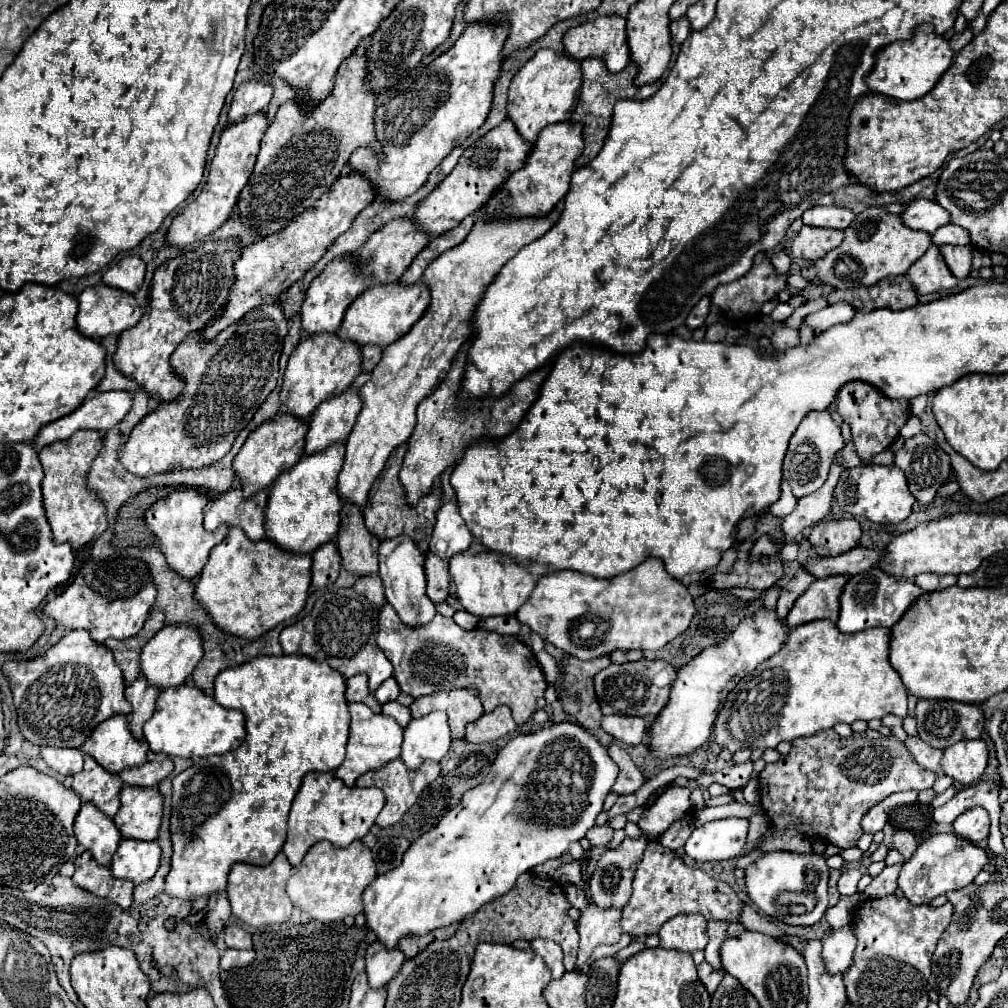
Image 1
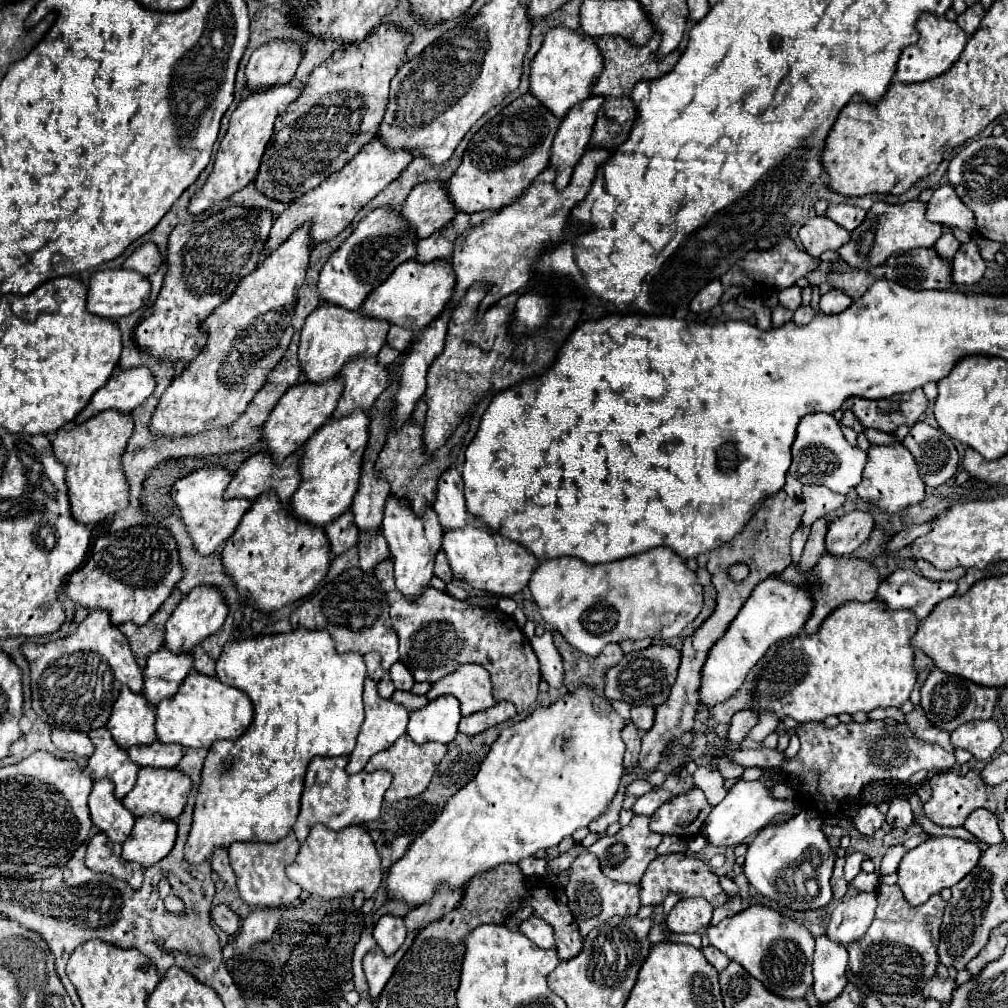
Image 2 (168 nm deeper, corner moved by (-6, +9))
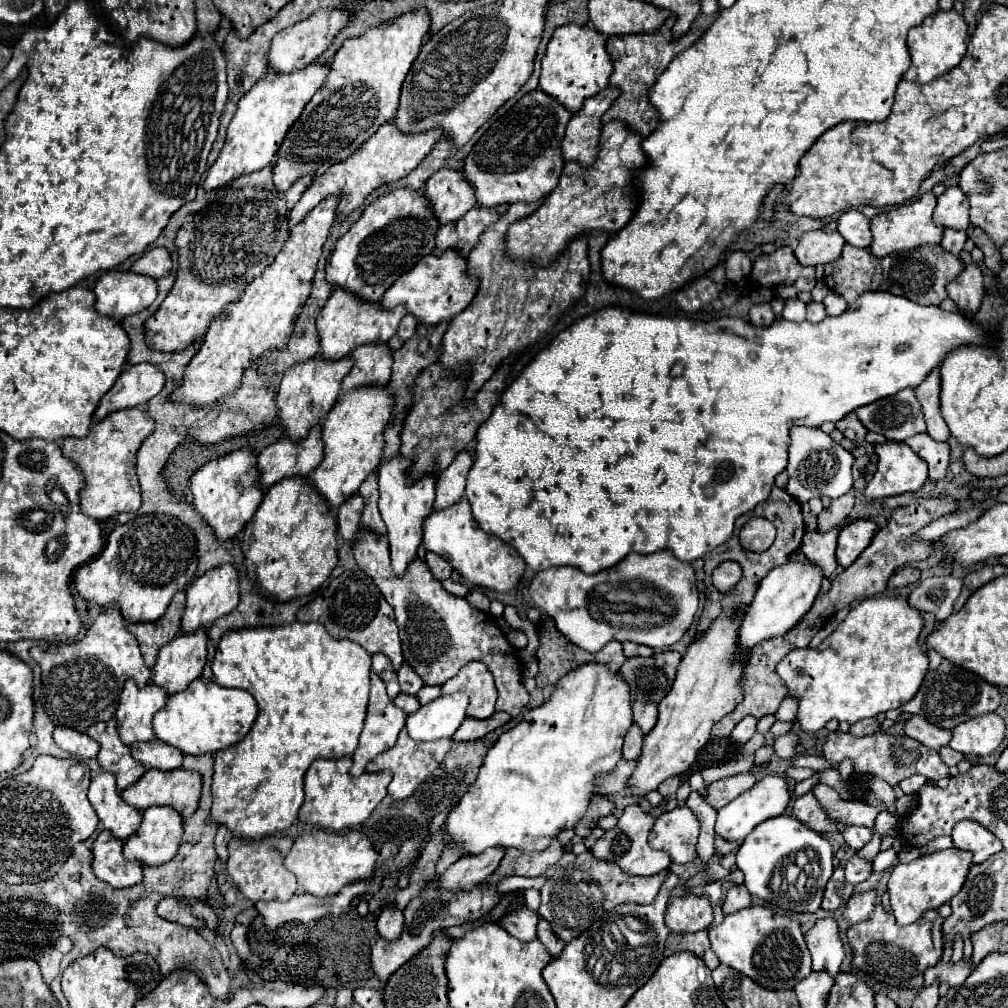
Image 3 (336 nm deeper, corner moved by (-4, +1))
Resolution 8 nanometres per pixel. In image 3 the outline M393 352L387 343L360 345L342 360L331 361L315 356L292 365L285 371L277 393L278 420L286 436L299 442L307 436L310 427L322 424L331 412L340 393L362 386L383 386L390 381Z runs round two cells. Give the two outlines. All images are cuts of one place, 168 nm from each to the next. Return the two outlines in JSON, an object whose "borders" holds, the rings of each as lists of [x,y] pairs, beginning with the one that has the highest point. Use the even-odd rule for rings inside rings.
{"borders":[[[[387,343],[360,345],[350,353],[353,358],[351,371],[341,382],[343,393],[362,386],[383,386],[390,381],[393,352]]],[[[315,356],[292,365],[285,371],[277,393],[276,405],[278,420],[283,425],[286,436],[299,442],[304,436],[307,436],[310,427],[322,424],[326,420],[339,394],[342,393],[341,382],[351,371],[353,363],[351,356],[335,361]]]]}

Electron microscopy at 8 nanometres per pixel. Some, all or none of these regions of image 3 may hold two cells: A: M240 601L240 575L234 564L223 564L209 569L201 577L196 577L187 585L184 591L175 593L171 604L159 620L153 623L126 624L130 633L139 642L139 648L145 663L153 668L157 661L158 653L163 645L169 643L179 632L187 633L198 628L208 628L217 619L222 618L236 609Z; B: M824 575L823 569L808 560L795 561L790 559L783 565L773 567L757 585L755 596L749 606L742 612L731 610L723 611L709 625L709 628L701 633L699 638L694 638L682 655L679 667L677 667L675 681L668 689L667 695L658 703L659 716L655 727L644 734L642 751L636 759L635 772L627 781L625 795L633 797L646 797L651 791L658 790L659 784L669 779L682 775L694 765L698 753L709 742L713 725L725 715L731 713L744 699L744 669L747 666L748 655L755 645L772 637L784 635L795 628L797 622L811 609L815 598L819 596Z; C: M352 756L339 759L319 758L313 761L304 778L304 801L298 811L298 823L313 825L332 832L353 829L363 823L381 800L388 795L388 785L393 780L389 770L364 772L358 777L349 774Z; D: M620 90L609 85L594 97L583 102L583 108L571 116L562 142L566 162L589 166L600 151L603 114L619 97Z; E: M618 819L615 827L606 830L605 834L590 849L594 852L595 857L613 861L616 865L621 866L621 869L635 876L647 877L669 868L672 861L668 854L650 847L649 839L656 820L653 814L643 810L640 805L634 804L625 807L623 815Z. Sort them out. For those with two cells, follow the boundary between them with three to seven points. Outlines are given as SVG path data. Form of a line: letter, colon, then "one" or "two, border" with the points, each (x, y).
A: two, border (184, 590), (185, 605), (180, 623), (181, 631)
B: two, border (746, 610), (741, 619), (738, 641), (739, 647), (747, 655)
C: one
D: one
E: one

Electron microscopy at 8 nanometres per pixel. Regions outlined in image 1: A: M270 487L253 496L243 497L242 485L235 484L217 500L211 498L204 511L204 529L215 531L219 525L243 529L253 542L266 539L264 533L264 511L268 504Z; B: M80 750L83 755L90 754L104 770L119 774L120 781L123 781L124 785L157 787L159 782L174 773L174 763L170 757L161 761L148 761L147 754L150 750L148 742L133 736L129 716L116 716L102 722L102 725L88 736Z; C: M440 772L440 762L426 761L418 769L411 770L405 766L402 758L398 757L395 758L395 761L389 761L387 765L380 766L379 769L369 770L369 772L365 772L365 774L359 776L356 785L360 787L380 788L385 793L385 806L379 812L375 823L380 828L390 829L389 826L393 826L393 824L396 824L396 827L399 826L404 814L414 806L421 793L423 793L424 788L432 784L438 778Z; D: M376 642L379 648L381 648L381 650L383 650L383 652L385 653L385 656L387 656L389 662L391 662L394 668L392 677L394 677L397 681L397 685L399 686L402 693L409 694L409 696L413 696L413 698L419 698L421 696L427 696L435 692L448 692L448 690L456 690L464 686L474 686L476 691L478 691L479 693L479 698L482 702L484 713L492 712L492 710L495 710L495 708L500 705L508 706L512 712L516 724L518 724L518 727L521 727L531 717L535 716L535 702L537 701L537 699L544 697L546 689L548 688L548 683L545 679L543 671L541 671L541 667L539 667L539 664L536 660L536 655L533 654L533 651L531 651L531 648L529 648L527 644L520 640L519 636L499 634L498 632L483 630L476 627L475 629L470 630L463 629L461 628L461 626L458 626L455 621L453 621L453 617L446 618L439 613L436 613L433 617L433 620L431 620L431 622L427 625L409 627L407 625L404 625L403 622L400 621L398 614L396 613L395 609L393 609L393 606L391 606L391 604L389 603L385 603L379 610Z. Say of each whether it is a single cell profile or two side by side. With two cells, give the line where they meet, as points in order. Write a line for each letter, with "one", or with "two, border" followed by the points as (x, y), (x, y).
A: one
B: two, border (147, 761), (140, 765), (133, 765), (130, 768), (122, 769), (118, 773)
C: one
D: one

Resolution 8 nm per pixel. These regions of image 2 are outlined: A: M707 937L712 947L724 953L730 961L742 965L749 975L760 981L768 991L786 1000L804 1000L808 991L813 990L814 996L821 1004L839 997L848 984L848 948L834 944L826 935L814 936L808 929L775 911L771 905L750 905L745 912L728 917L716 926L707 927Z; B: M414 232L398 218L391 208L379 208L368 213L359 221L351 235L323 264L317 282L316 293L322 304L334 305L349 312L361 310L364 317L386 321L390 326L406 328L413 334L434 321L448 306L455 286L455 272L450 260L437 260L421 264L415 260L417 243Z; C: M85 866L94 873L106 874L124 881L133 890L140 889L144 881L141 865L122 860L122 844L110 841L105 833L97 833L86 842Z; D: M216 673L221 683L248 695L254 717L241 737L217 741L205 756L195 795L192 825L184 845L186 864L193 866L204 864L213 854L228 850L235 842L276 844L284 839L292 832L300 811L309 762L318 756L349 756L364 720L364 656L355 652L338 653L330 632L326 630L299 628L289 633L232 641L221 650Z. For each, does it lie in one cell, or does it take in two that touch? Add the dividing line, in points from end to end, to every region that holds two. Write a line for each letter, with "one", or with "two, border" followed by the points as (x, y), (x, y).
A: two, border (814, 936), (813, 954), (811, 957), (812, 989)
B: two, border (413, 259), (405, 260), (373, 288), (366, 295), (360, 305), (360, 309)
C: one
D: one

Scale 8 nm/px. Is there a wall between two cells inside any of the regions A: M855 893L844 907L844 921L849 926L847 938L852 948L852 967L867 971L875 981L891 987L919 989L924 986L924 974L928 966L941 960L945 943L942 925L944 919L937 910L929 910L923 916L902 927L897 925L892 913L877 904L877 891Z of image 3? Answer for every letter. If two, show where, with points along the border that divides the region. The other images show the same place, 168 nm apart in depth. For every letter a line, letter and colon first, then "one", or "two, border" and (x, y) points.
A: two, border (876, 903), (873, 910), (864, 920), (849, 926)

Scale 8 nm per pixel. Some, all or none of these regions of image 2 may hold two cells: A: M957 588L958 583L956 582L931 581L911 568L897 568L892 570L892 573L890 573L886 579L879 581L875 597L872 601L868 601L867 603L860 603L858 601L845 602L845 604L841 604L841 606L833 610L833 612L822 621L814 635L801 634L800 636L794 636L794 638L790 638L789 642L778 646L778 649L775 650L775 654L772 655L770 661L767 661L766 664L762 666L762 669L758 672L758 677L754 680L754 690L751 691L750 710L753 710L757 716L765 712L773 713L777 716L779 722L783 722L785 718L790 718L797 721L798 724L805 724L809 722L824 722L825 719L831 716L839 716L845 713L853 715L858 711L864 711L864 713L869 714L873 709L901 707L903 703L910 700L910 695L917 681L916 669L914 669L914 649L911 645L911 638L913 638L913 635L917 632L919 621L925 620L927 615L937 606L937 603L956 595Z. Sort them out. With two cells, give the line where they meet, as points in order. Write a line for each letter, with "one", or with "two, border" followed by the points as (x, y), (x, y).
A: two, border (874, 598), (880, 600), (888, 608), (908, 609), (919, 620)

